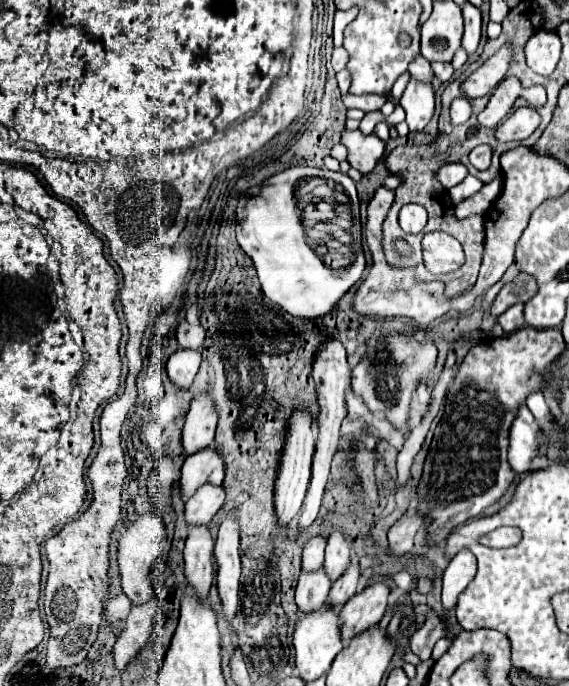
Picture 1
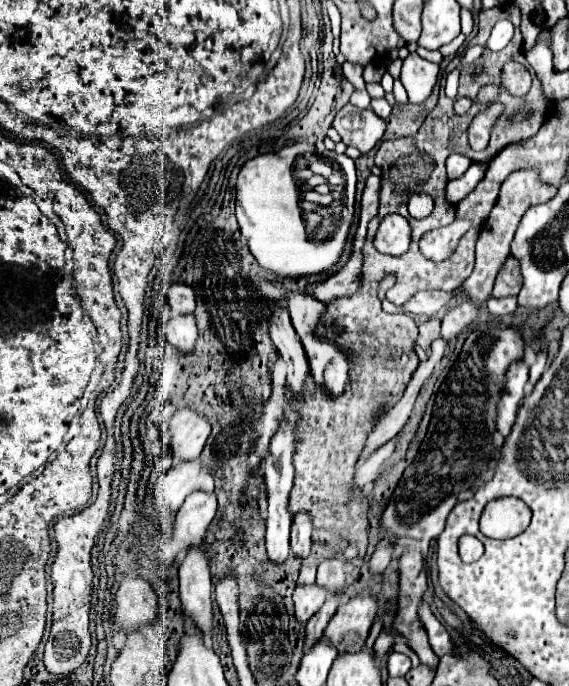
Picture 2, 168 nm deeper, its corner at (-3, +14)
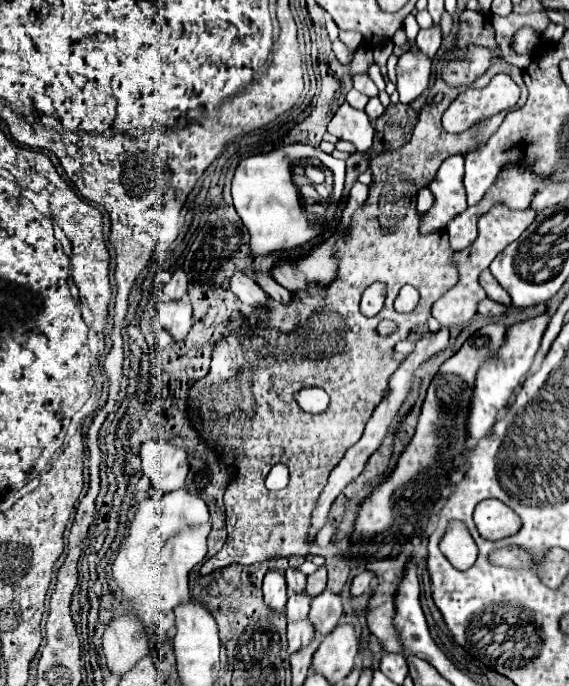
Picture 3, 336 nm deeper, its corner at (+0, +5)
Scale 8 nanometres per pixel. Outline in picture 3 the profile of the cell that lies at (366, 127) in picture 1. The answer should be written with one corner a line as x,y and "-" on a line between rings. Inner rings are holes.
366,73
364,75
354,75
354,89
358,89
360,93
364,93
368,97
376,97
378,95
376,85
370,81
370,77

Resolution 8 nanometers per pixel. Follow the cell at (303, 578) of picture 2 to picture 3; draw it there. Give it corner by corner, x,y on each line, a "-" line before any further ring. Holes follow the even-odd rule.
306,591
296,593
286,603
286,619
288,621
292,621
292,619
304,619
308,615
308,609
310,609
310,597
308,597
308,593

